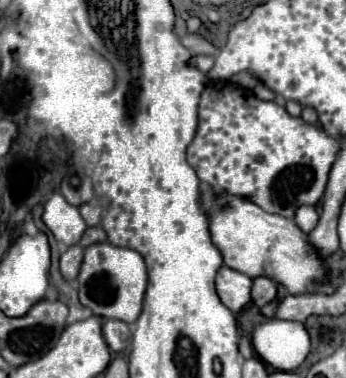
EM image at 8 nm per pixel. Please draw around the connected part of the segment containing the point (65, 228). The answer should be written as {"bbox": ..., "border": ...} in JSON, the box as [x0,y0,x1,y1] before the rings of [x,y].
{"bbox":[42,191,86,245],"border":[[[58,191],[48,195],[44,203],[42,221],[52,231],[56,241],[62,241],[66,245],[76,245],[86,229],[86,223],[80,217],[78,207],[70,205]]]}

